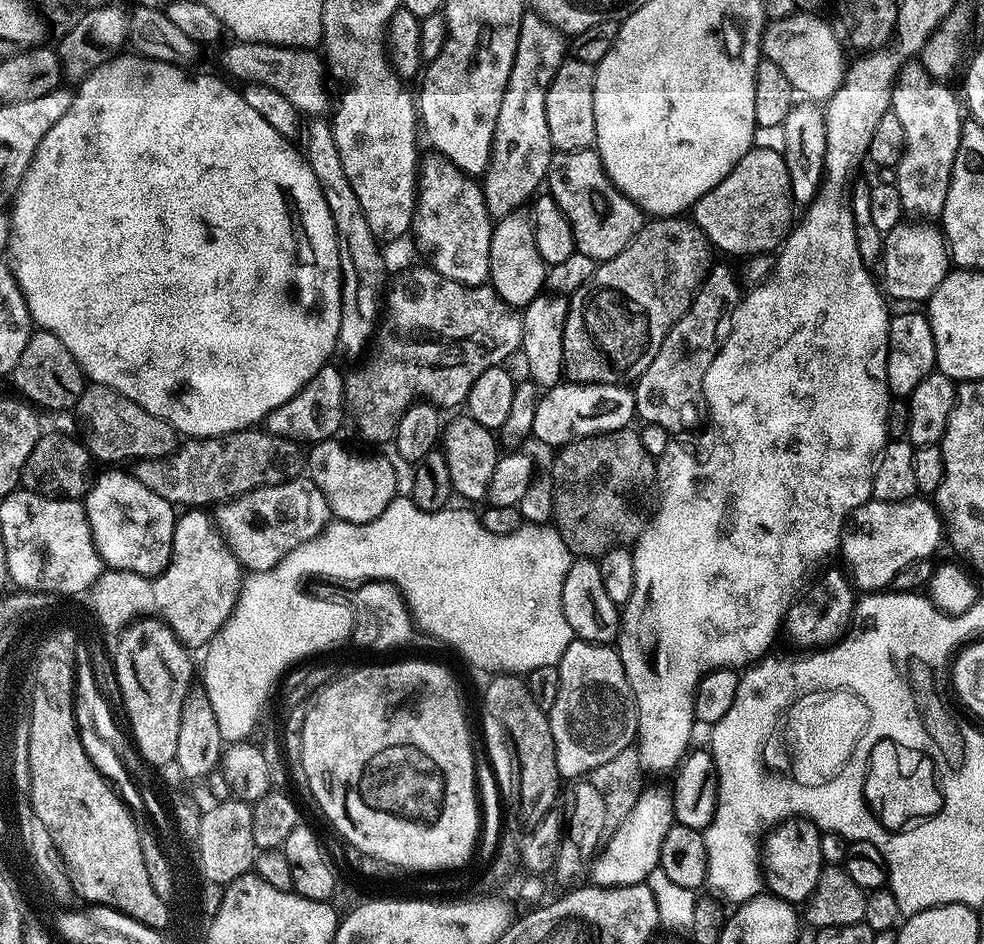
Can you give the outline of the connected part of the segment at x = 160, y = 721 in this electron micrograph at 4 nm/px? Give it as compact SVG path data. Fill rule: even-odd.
M137 618L119 633L118 639L120 641L114 651L114 667L122 709L128 715L128 724L132 727L130 739L145 765L171 765L178 750L178 726L182 726L184 703L190 695L188 683L192 680L193 653L176 637L172 627L160 618Z

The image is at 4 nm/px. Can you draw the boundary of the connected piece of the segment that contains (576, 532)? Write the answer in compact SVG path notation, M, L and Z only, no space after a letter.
M631 427L623 428L617 432L603 432L597 436L581 436L565 444L555 454L556 461L552 464L552 473L550 479L552 481L552 493L554 494L554 510L552 511L552 520L560 537L566 542L566 546L572 551L573 557L576 558L599 558L605 556L610 550L615 548L628 548L635 545L638 537L644 533L644 528L648 525L648 521L654 512L654 489L657 487L656 479L656 461L657 457L652 456L646 450L646 446L642 446L642 438L639 431L633 430Z

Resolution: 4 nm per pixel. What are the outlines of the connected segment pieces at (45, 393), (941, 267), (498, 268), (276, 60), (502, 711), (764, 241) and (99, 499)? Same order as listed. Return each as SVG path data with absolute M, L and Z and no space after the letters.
M43 330L33 331L30 342L26 342L26 350L22 350L22 358L18 358L18 366L14 366L10 374L10 380L16 383L15 391L23 399L37 409L49 408L52 412L75 409L86 387L84 371L78 366L74 354L62 346L58 337Z
M901 222L894 230L884 236L884 246L878 261L884 267L882 292L889 301L905 300L905 305L912 306L915 300L926 302L934 290L946 278L950 271L950 257L947 243L939 231L914 228Z
M523 211L511 212L509 216L495 221L490 238L490 266L488 279L490 287L505 302L517 310L522 310L534 298L545 291L549 265L544 263L538 246L534 246L534 230L531 219Z
M249 40L232 42L221 54L220 64L229 72L227 75L233 81L262 84L278 90L278 94L290 98L292 105L302 114L323 113L320 111L328 104L328 92L324 89L325 61L315 51L307 48L284 48L280 44L255 44Z
M496 674L489 680L492 681L484 688L484 704L492 711L493 718L500 720L501 726L512 739L516 764L520 767L520 808L524 811L523 819L538 821L557 807L556 795L562 783L548 714L540 709L534 698L530 698L528 685L519 675Z
M754 146L738 162L738 166L734 166L734 170L730 170L718 186L714 186L714 190L698 198L690 209L690 219L704 232L713 249L721 248L734 256L749 258L783 245L794 224L792 208L790 174L786 170L783 152Z
M131 471L104 472L100 477L97 475L91 481L91 488L83 497L82 503L88 515L88 525L92 530L100 559L109 569L143 576L158 576L168 565L168 560L172 556L177 509L170 502L166 502L166 498L158 498L154 490L142 486L142 482L138 482L138 478Z

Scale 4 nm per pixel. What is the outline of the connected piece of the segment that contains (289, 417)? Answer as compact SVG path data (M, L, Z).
M329 362L306 382L306 386L290 402L282 402L278 410L274 410L266 421L267 431L273 432L275 436L281 436L287 440L303 442L305 445L313 446L323 440L331 440L337 435L335 433L346 424L346 403L344 397L345 373L340 373L335 368L335 363Z

